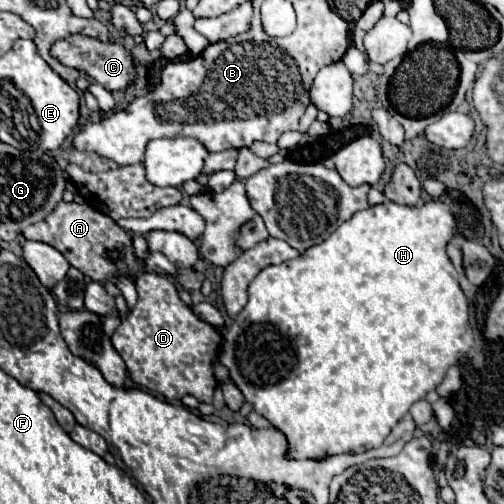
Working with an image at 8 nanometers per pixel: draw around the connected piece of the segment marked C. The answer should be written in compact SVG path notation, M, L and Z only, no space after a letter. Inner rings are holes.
M73 33L73 37L63 37L51 45L51 55L65 67L73 67L77 71L87 73L95 79L103 89L115 93L123 91L137 81L137 63L135 57L125 49L121 41L97 41L95 37L85 37L81 33Z

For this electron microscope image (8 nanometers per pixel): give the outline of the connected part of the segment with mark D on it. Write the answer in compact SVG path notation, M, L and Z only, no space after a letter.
M145 271L135 279L135 285L139 295L137 305L111 337L131 379L163 395L169 403L177 403L185 393L197 397L201 403L211 403L215 387L213 361L223 345L221 333L213 325L201 321L191 307L179 299L177 287L165 275Z

